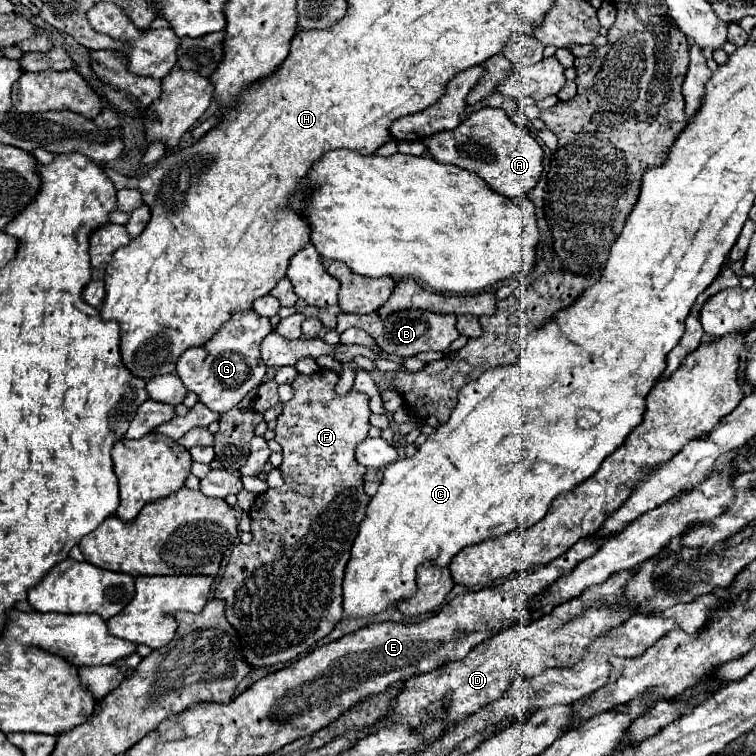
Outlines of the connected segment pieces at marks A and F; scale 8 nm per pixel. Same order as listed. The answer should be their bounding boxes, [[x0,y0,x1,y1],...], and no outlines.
[[424,109,544,197],[214,369,372,669]]

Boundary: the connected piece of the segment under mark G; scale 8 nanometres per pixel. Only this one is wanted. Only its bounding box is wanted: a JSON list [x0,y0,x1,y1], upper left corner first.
[176,309,272,413]

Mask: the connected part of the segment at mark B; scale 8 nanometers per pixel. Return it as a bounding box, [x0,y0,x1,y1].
[338,311,458,357]

